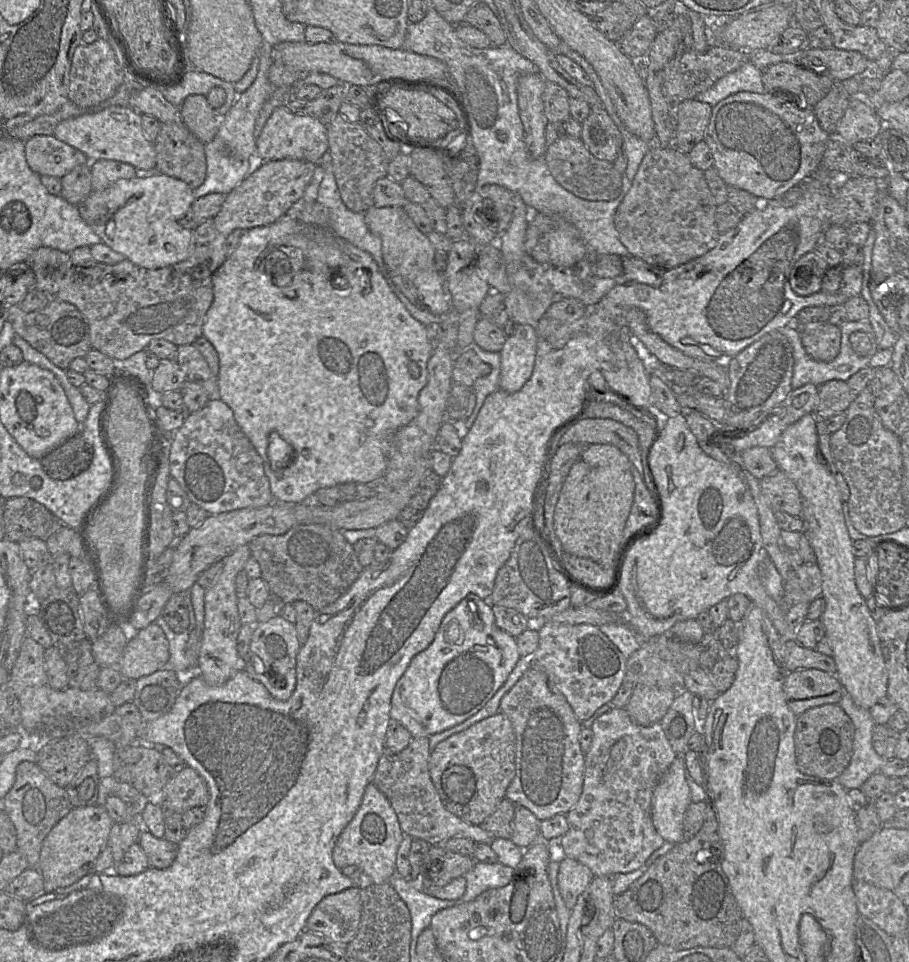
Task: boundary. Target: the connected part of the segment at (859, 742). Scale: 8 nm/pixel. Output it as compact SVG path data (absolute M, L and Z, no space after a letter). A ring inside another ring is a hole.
M844 691L838 705L850 717L855 728L853 754L848 767L836 780L846 790L860 789L863 783L877 773L886 759L878 755L872 744L872 731L876 723L869 710L854 703Z

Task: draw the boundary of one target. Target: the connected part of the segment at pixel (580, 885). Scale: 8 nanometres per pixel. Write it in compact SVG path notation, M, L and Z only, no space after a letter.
M568 857L560 858L557 882L562 899L568 909L573 909L578 897L594 877L591 870L579 861Z

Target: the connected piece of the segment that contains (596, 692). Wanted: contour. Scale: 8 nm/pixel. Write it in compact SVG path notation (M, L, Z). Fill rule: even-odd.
M529 619L527 620L527 627L531 630L537 631L539 635L538 647L535 652L530 656L530 668L539 669L547 675L549 688L554 693L560 693L565 697L568 704L571 706L573 713L580 722L588 720L601 706L609 704L611 702L611 700L616 695L618 689L625 680L627 658L625 658L623 654L619 651L619 649L608 639L608 637L600 631L599 627L589 624L570 625L552 621L547 621L546 623L536 623L530 622Z

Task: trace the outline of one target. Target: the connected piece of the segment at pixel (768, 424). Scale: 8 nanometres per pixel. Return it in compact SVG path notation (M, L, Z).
M811 383L805 384L792 389L781 403L763 412L745 431L718 431L718 436L713 436L711 440L720 447L732 448L739 453L754 446L771 448L789 425L806 414L814 414L818 403L818 386Z

